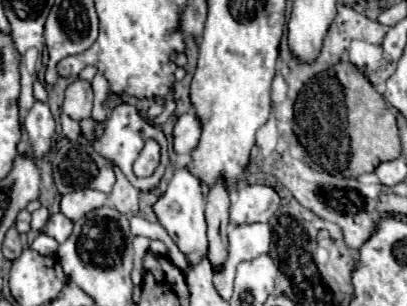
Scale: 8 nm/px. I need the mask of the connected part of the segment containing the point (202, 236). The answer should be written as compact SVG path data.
M179 168L173 174L173 178L169 180L167 190L153 204L153 212L159 220L159 224L173 238L177 248L185 254L187 268L183 268L181 272L187 276L189 268L199 264L207 256L207 234L205 234L207 222L205 222L205 188L203 188L203 184L187 168Z

